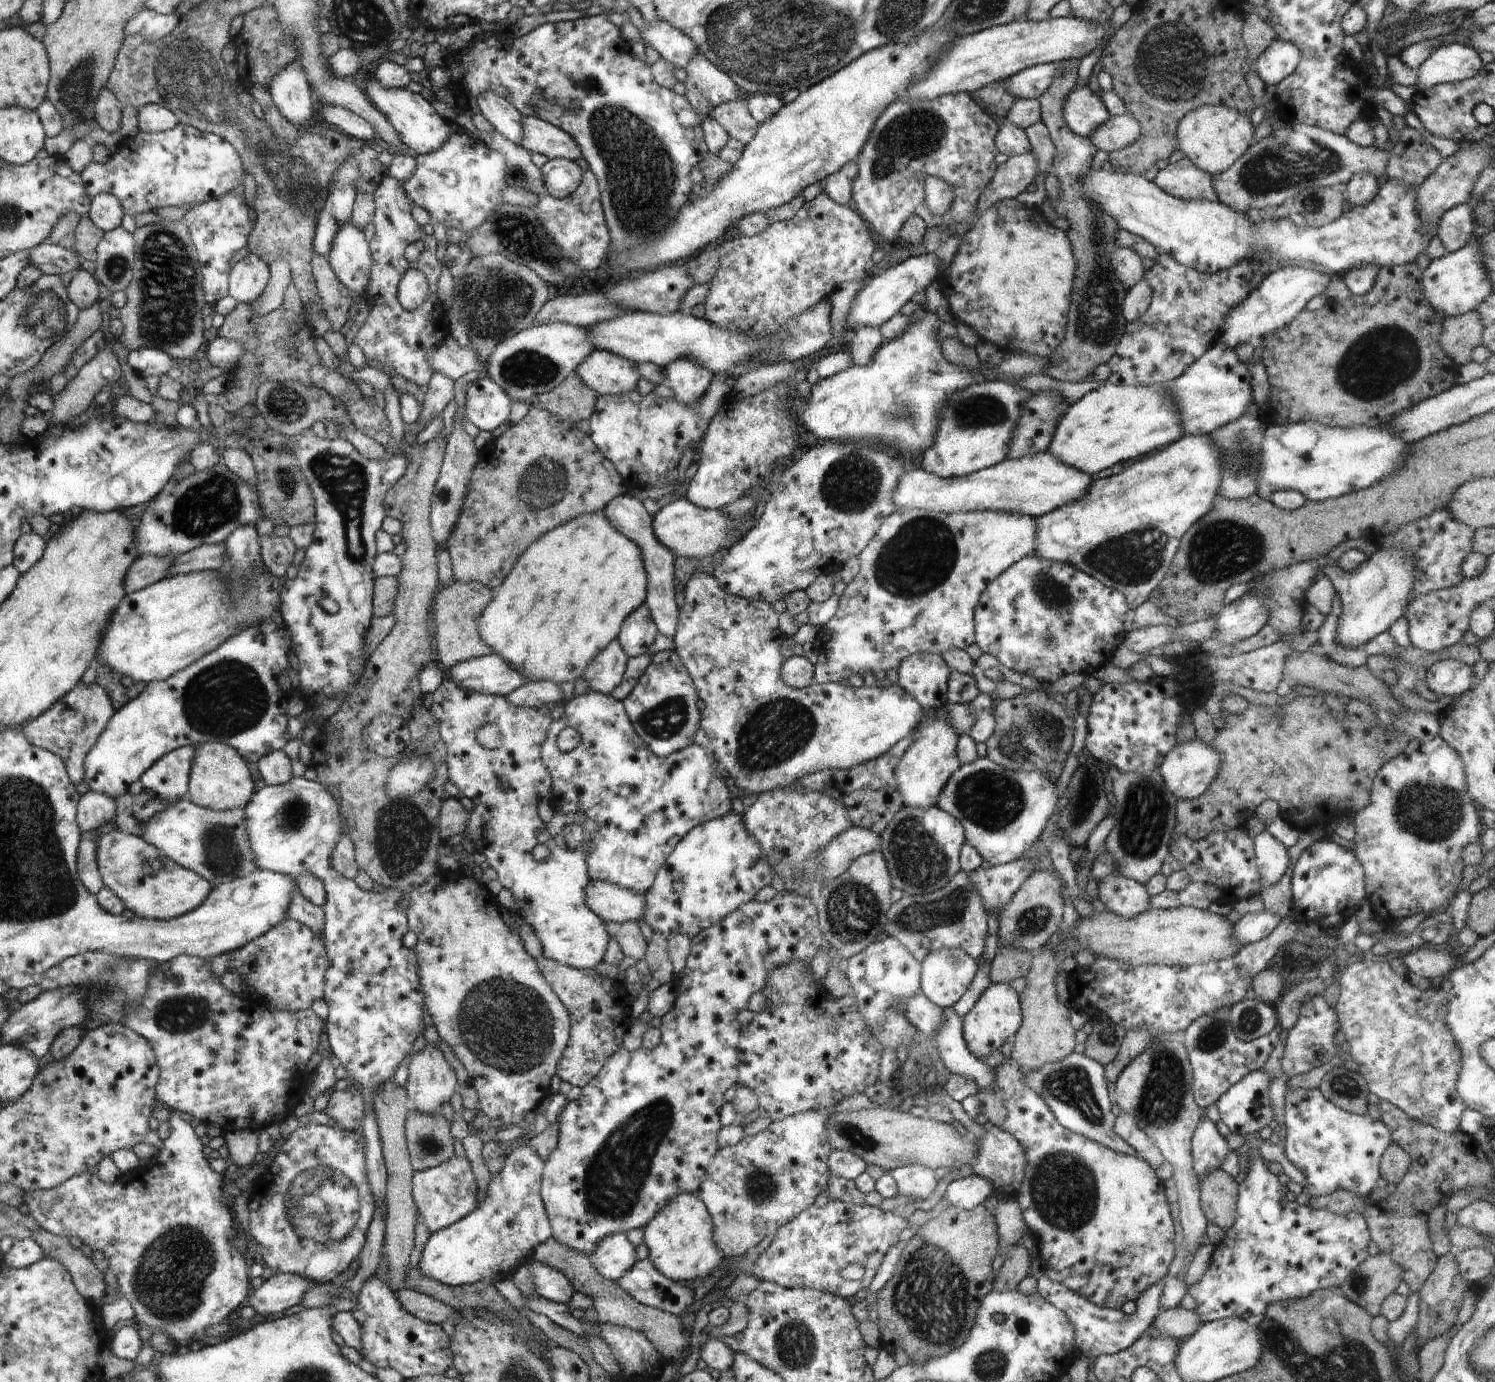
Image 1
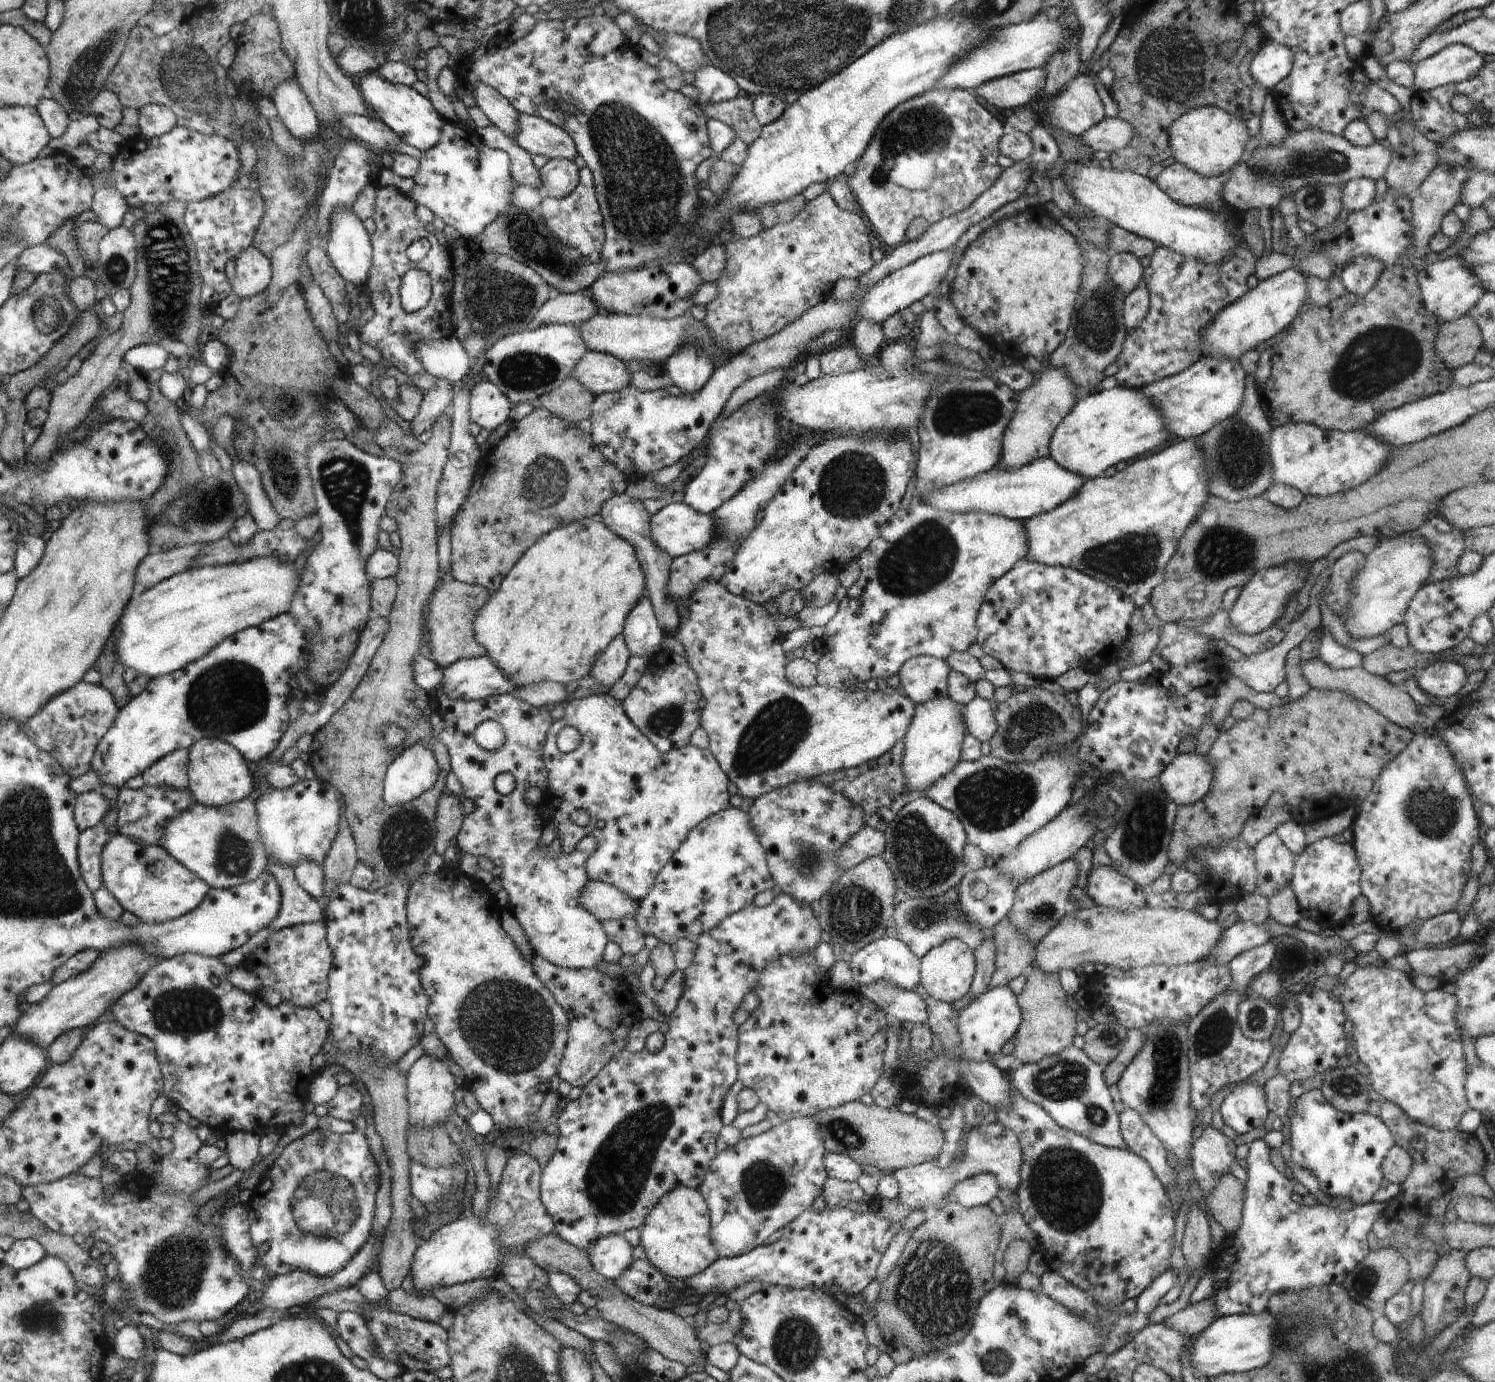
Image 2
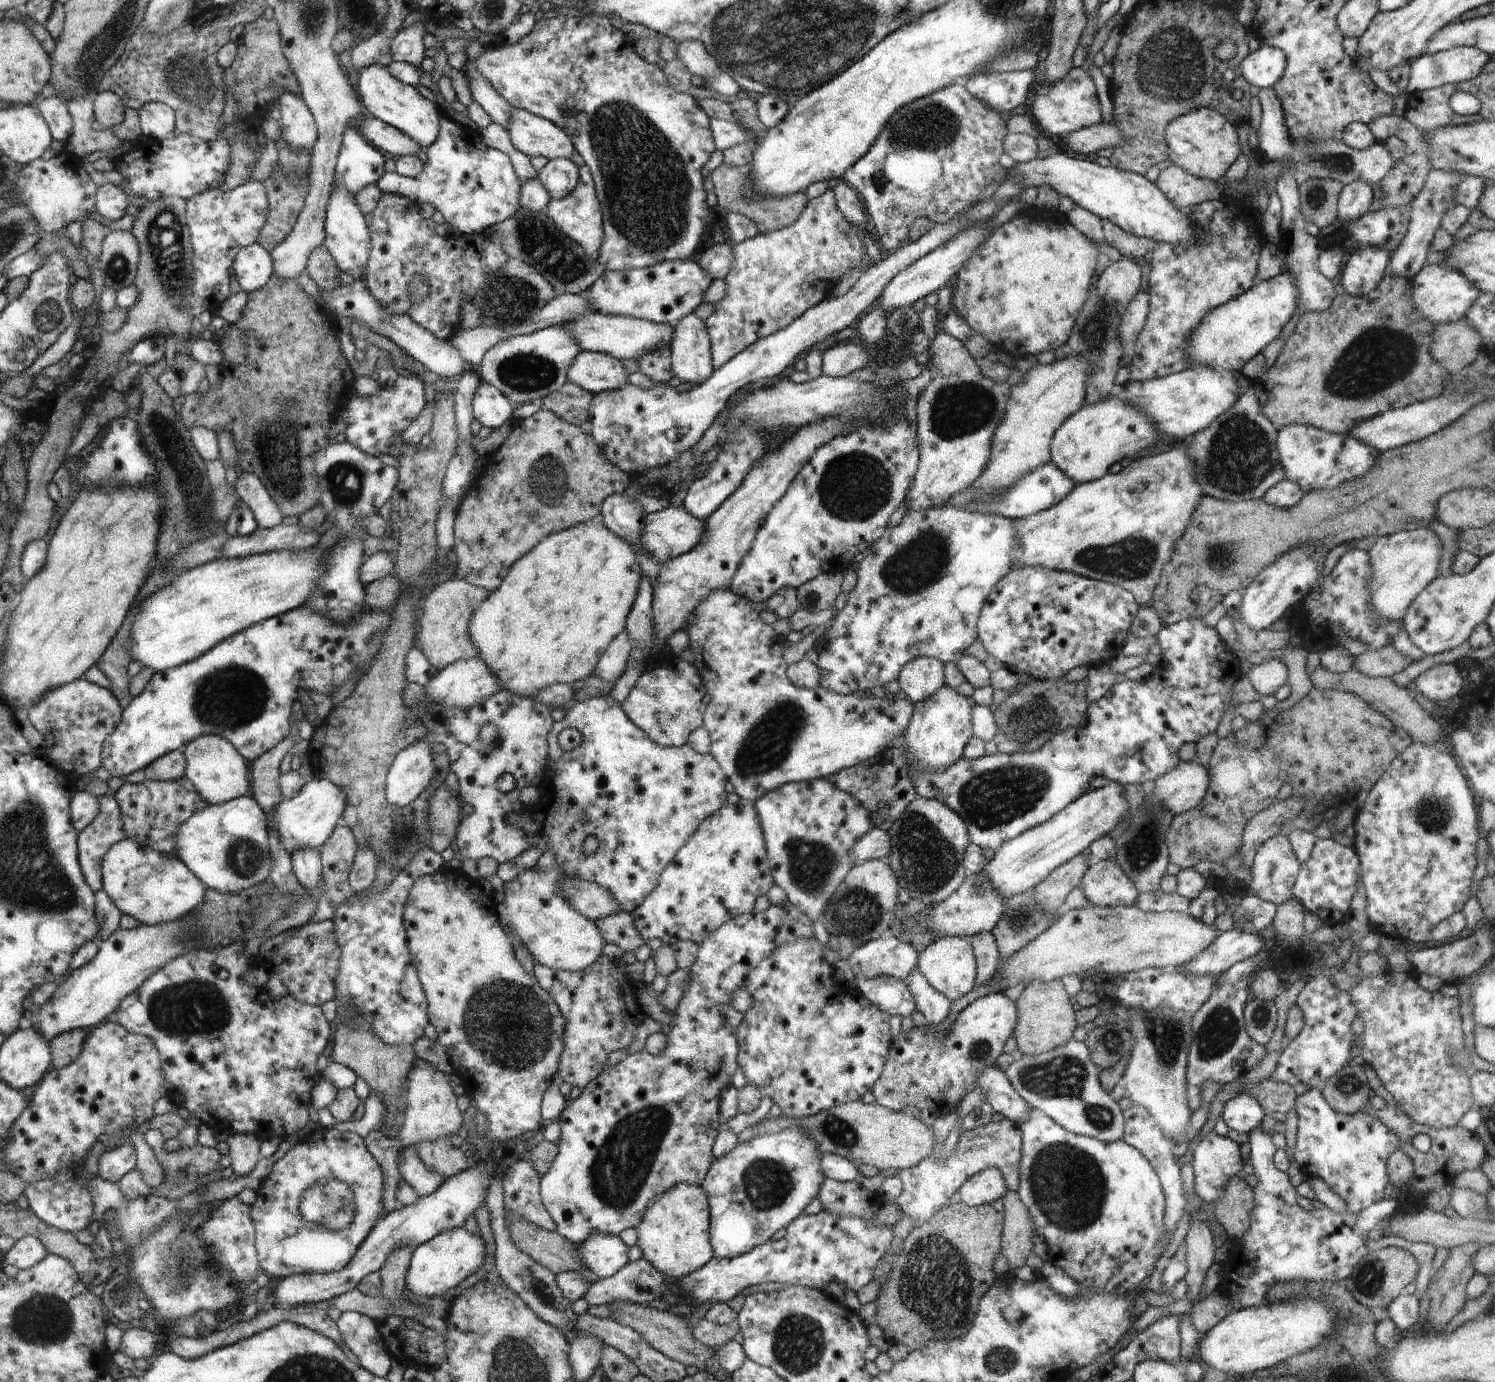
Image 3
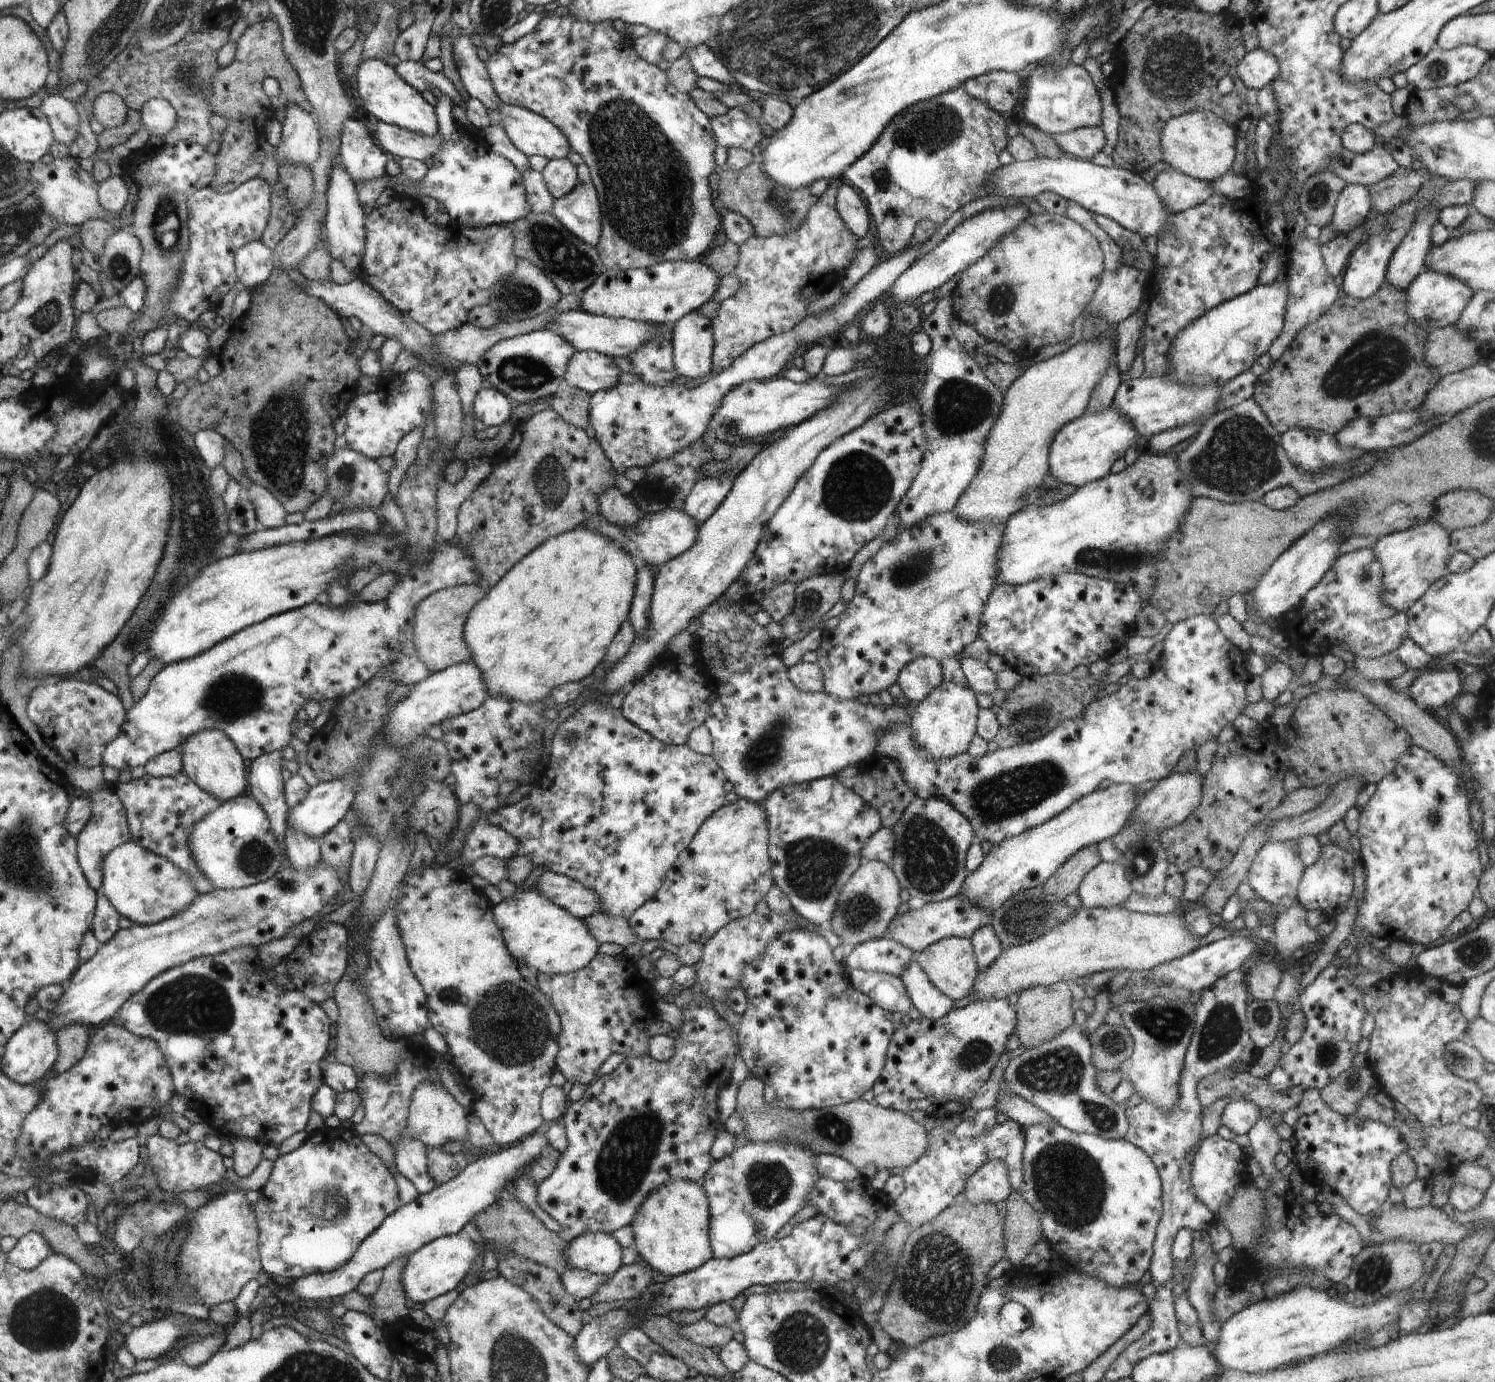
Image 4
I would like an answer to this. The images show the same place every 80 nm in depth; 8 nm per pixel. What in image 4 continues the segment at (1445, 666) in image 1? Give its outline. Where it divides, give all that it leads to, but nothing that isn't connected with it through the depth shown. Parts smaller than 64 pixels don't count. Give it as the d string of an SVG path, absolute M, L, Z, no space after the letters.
M1428 668L1420 672L1410 686L1415 704L1433 712L1458 696L1462 688L1457 671L1452 668Z

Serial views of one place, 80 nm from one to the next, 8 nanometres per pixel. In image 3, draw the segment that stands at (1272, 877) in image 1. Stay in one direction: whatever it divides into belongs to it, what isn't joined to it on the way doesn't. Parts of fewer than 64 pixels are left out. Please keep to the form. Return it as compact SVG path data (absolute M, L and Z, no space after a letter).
M1278 833L1276 836L1265 840L1258 847L1252 866L1249 868L1251 874L1249 890L1262 900L1281 905L1293 897L1292 887L1299 873L1300 865L1301 862L1295 855L1288 837Z

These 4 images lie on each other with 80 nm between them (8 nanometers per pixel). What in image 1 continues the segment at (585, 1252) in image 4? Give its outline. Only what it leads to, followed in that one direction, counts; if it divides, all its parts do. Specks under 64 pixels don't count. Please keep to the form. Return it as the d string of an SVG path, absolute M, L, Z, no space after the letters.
M625 1233L608 1235L592 1256L597 1271L611 1281L620 1278L636 1262L636 1247L626 1238Z

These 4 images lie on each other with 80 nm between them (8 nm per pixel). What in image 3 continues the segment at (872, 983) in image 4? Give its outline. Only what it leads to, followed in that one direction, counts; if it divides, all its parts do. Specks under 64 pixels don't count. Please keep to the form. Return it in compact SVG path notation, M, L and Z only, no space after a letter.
M855 975L855 986L864 998L891 1016L911 1016L917 1009L908 986L897 978L884 975L866 978L864 975Z

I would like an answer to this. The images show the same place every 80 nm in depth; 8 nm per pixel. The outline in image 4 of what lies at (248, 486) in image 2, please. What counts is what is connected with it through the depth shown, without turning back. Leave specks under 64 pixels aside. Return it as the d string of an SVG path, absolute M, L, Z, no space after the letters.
M253 483L250 488L244 488L242 491L242 497L250 500L255 506L261 528L277 529L285 524L287 512L269 490Z

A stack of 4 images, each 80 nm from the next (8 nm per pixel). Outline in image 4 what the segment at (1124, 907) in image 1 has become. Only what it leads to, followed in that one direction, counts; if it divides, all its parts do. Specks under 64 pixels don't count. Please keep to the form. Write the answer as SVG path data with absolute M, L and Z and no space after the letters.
M1100 861L1084 876L1077 891L1084 908L1109 909L1123 906L1133 890L1121 862Z

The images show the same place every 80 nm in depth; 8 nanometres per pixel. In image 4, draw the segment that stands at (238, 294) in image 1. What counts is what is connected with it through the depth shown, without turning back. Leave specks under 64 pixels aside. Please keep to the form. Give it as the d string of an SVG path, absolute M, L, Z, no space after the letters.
M262 241L245 244L236 255L238 278L248 290L264 285L275 267L274 252Z

